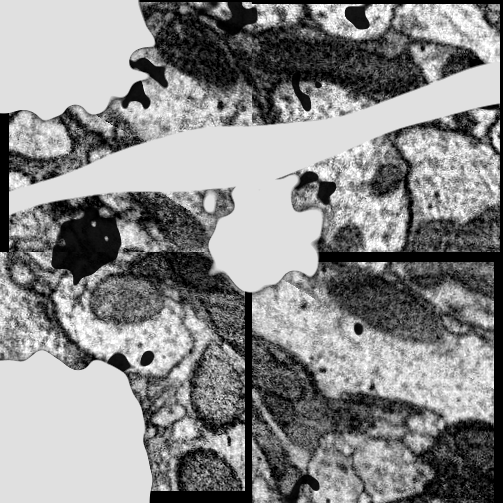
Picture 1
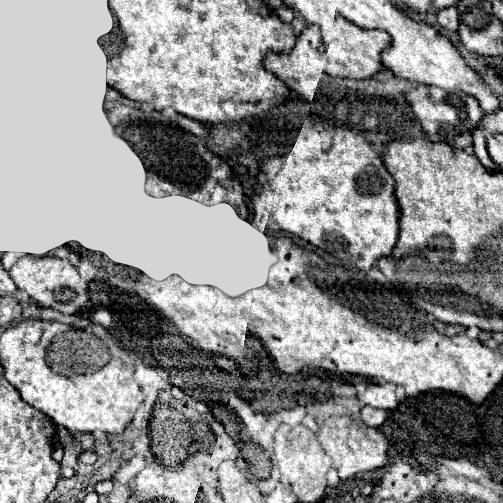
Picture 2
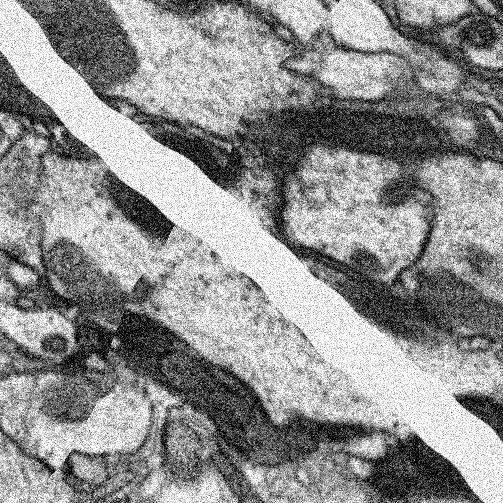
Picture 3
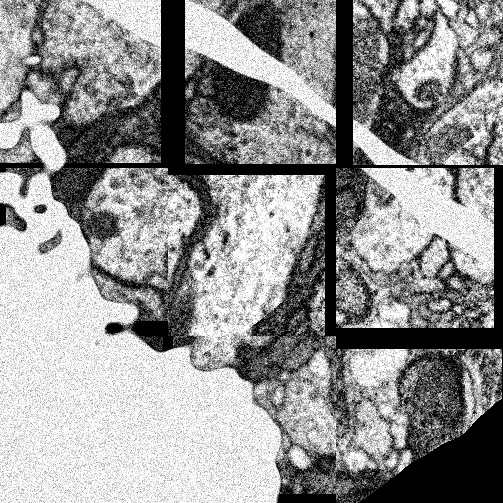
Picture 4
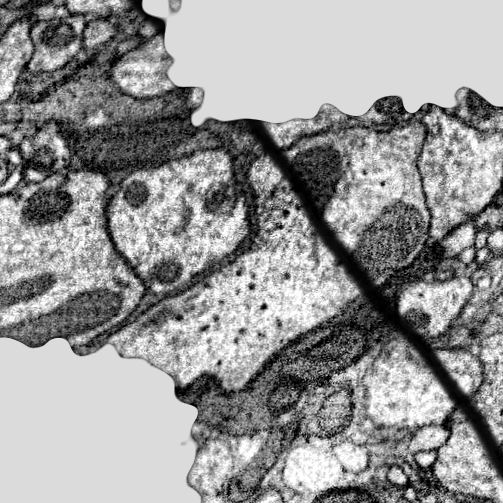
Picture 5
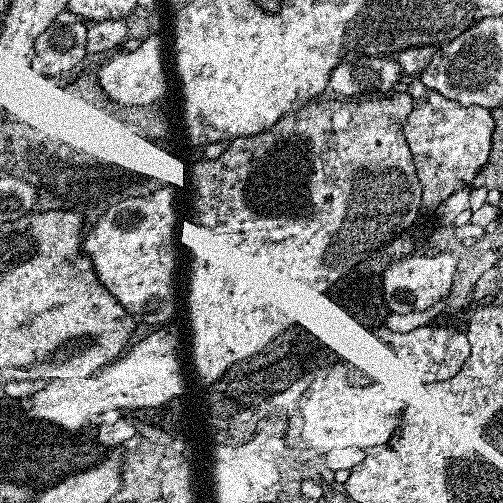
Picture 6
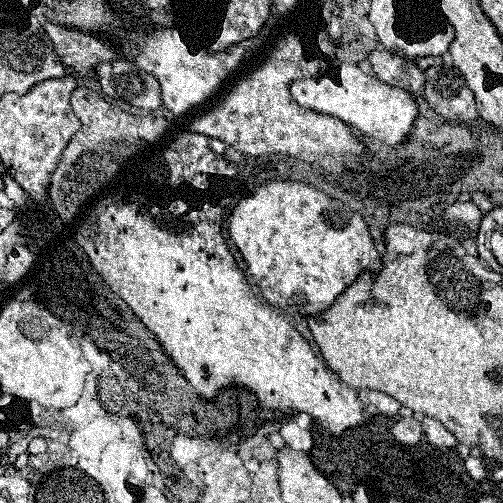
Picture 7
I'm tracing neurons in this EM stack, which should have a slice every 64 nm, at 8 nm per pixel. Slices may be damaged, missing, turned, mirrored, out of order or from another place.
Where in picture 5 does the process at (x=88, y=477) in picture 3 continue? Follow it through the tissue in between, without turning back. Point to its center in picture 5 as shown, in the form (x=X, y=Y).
(x=429, y=438)

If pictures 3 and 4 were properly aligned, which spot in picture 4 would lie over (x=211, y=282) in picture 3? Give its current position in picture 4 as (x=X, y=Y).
(x=253, y=179)

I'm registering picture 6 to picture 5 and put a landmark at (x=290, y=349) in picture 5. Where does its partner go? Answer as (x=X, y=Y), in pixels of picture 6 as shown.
(x=224, y=376)

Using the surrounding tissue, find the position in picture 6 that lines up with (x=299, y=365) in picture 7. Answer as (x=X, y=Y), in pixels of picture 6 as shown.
(x=149, y=366)

